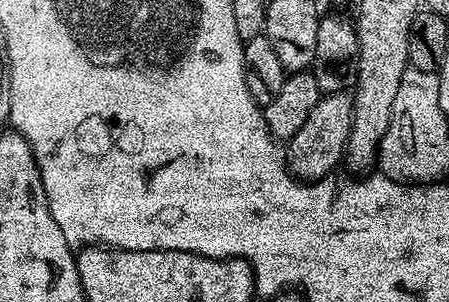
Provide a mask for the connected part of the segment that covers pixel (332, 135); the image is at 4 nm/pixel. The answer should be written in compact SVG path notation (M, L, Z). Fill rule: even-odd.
M331 92L319 95L316 106L312 106L304 126L288 141L285 149L286 162L292 176L307 182L324 180L337 164L343 163L346 155L348 134L352 130L352 110L354 97L350 92Z

